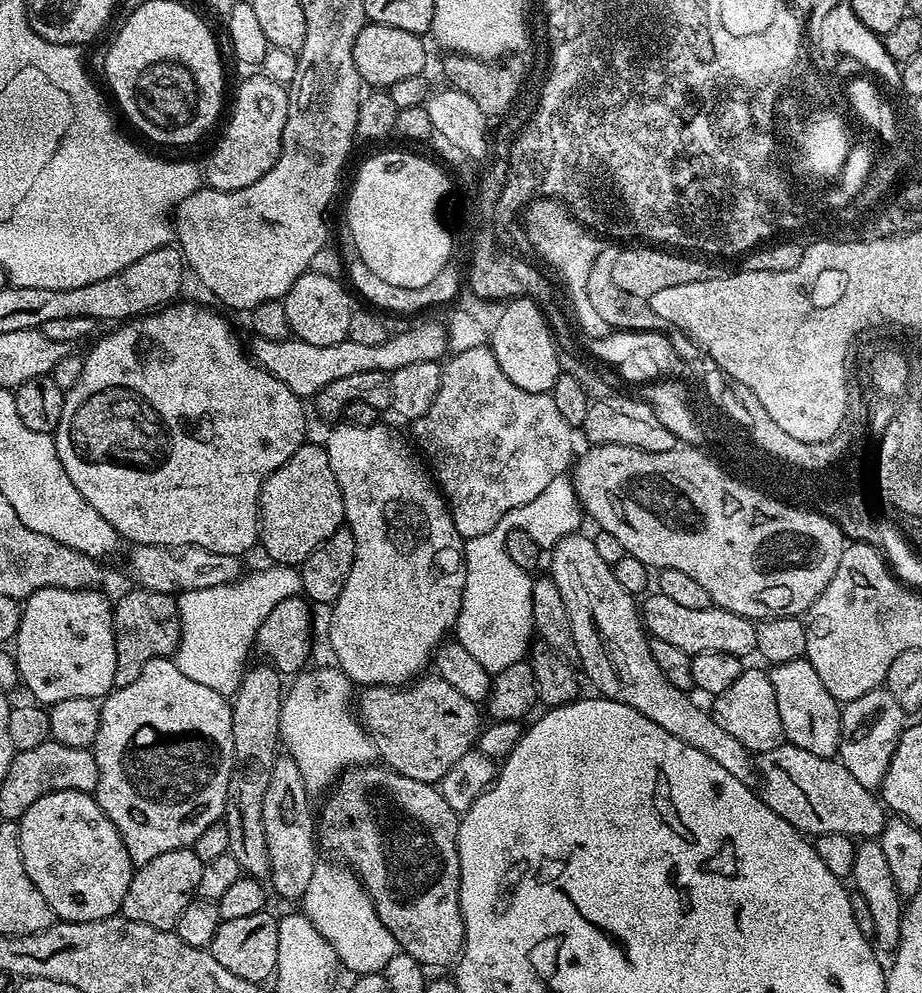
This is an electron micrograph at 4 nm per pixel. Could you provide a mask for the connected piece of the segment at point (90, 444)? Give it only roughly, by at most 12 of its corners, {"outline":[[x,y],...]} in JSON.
{"outline":[[173,303],[84,356],[54,433],[133,545],[257,547],[305,401]]}

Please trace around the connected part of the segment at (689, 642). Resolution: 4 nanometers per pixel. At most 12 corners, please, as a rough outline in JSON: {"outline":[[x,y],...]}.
{"outline":[[658,590],[642,600],[651,639],[691,657],[756,652],[756,624],[715,606],[690,610]]}

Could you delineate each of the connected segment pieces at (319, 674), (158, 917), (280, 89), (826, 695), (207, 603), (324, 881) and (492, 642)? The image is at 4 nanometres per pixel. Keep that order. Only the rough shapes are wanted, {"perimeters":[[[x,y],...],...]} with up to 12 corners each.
{"perimeters":[[[309,667],[280,738],[309,790],[367,765],[372,742],[339,667]],[[195,847],[133,871],[120,912],[173,931],[204,866]],[[263,74],[236,88],[203,165],[207,187],[242,190],[280,157],[288,88]],[[807,658],[771,665],[787,743],[840,751],[841,705]],[[267,567],[179,593],[186,678],[226,697],[256,631],[302,592],[300,573]],[[317,863],[303,915],[356,976],[398,945],[353,869]],[[571,479],[464,540],[454,640],[491,674],[529,655],[533,577],[506,534],[551,541]]]}

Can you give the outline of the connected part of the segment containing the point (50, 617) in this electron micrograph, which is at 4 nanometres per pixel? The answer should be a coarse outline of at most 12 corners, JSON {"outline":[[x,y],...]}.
{"outline":[[96,588],[22,604],[20,684],[41,706],[114,687],[114,608]]}

